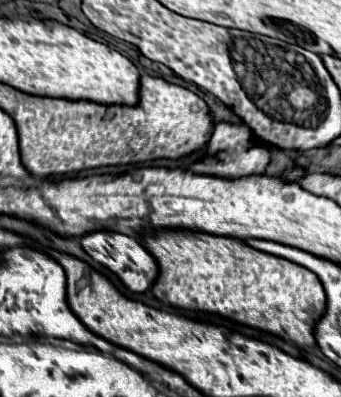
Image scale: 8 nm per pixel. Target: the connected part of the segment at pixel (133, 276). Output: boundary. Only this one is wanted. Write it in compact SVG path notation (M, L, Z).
M104 229L104 231L92 231L92 233L82 235L80 243L82 243L84 251L94 261L104 265L112 273L116 273L122 279L122 283L134 293L144 293L152 285L152 281L156 279L156 261L152 261L152 255L134 237L120 235L120 233Z

